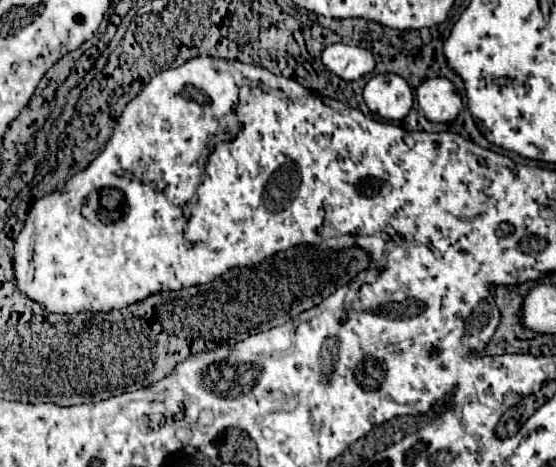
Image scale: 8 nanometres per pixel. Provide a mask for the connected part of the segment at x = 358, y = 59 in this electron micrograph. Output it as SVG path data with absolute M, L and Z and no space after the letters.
M342 42L324 48L322 62L342 80L358 80L374 70L374 56L370 50Z

